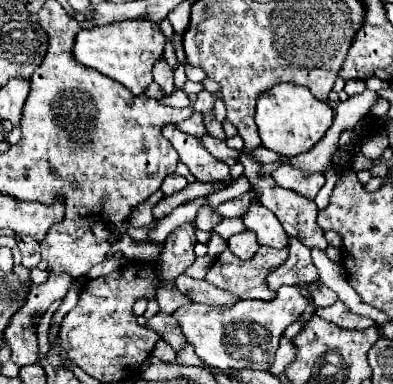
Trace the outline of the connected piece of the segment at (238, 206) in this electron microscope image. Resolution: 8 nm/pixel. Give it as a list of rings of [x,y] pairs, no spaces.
[[[248,191],[248,193],[244,193],[244,195],[240,195],[238,199],[232,199],[232,201],[226,201],[226,203],[222,203],[218,209],[216,209],[216,213],[220,215],[220,217],[242,217],[242,213],[248,209],[248,203],[252,201],[252,199],[256,199],[258,195],[254,193],[254,191]]]

